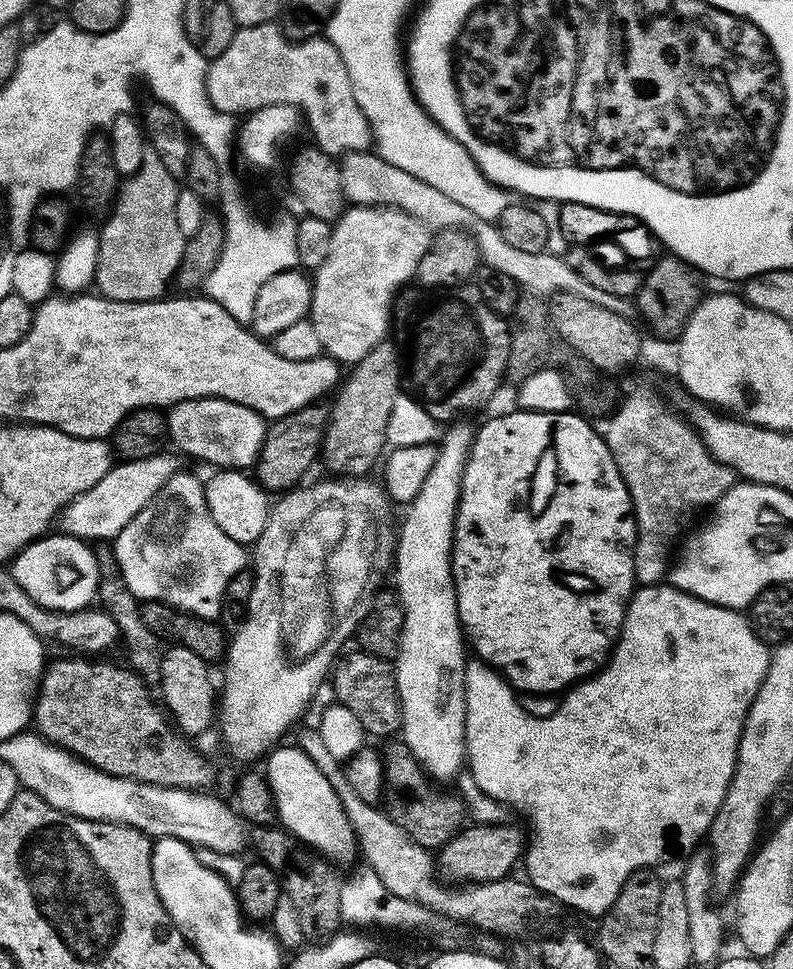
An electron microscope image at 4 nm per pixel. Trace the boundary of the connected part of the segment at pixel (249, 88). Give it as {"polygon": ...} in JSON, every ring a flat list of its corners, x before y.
{"polygon":[[273,21,262,23,256,26,239,27,234,36,234,41,230,42,230,46,228,46,226,50,222,52,222,54,211,59,211,62,209,63,205,73,205,91,209,103,213,108,215,108,215,110,219,110,219,112,223,112,225,114,233,114,235,116,239,115,240,112,244,112,243,114,250,114,258,109,265,108,268,105,294,105,296,108,299,108,299,110,303,112,306,126,307,128,309,126,314,136,313,141,315,142,315,145,324,151,324,153,333,158,344,156,351,152,365,153,366,151,369,151,373,145,371,126,367,122,366,116,364,116,358,104,356,104,356,100,354,100,352,96,352,85,350,83,350,77,346,71,344,62,342,62,340,52,338,52,337,48,333,46,332,43,324,36,319,36,300,42,292,41,285,36,281,27]]}

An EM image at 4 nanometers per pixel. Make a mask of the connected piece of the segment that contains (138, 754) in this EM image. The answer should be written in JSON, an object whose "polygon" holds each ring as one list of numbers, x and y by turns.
{"polygon":[[56,660,53,664,51,661,40,677,40,690,34,701,34,728,44,739,111,776,141,780,160,788,207,789,212,780,210,760,196,751,195,743,185,733,173,727,148,692,149,685,127,666,91,664,88,660]]}

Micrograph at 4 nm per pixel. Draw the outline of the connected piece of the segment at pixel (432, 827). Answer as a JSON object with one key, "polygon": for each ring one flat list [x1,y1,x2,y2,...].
{"polygon":[[388,742,382,748,384,761,384,795,382,808,401,827,409,839,429,850,439,850,459,835,466,824,466,811,459,798,447,800,430,779,424,767,412,756,403,742]]}

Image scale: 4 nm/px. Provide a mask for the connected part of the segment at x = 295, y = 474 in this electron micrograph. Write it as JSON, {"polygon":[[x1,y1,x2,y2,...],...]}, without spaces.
{"polygon":[[317,402,308,404,297,412,291,412,289,416,284,416,281,420,271,421,267,425,267,437,263,442,263,448,260,449,259,457,254,464,254,479,256,483,272,494,280,494,285,490,295,489,303,481,300,479,311,470,312,463,315,460,317,463,321,459,324,447,324,431,328,428,329,417,329,409,323,403]]}

